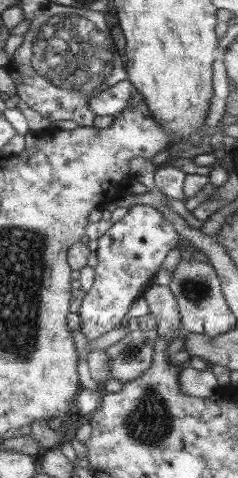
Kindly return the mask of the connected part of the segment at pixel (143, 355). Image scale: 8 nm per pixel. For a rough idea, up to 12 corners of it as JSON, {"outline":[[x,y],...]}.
{"outline":[[155,329],[128,331],[103,352],[109,378],[139,377],[153,356]]}

